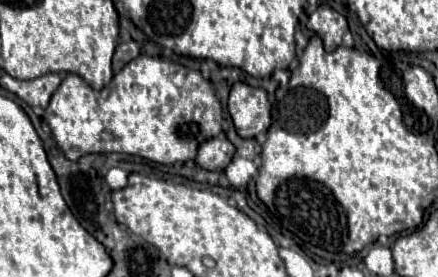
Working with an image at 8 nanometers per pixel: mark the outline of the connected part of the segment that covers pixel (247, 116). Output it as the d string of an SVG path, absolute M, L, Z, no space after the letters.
M234 83L228 99L228 111L238 135L244 139L254 139L270 127L270 101L264 89Z

